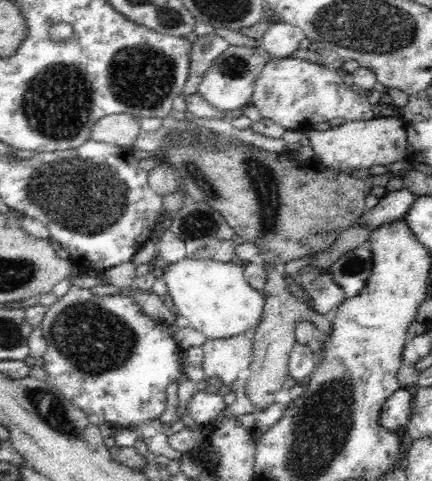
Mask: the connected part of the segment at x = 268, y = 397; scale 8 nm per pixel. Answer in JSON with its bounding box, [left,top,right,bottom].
[246,262,330,412]

